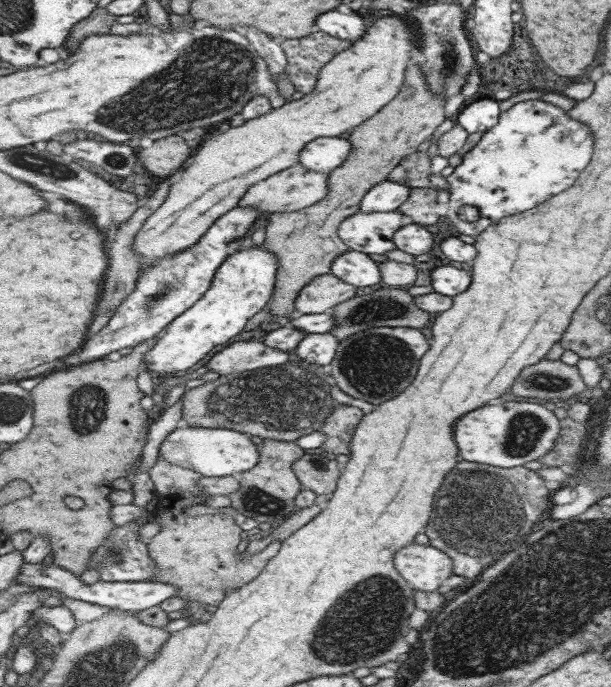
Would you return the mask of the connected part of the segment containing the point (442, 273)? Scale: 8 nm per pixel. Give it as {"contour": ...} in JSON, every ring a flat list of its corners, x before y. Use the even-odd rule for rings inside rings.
{"contour":[[438,266,432,270,431,286,441,294,454,297,468,290,472,283,472,273,455,266]]}

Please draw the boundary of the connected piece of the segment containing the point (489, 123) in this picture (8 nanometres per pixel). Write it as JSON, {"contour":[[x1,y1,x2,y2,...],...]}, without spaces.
{"contour":[[474,100,467,105,456,120,456,124,465,128,469,134,485,133,500,122,501,108,498,100]]}

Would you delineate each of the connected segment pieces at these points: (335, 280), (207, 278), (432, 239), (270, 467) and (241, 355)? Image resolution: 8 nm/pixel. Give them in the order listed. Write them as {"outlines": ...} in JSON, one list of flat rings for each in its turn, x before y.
{"outlines":[[[331,272,316,277,300,292,296,300,296,309,303,315,323,314,359,294,359,287,347,284]],[[236,207,227,215,217,219,212,227,209,227,207,234,193,247,187,251,173,255,172,258,161,259,155,267,149,267,138,278,136,289,125,299,125,302,118,306,114,316,111,316,107,324,91,338,77,354,73,354,71,364,65,366,77,366,83,363,90,363,101,360,121,348,135,346,139,343,158,337,169,325,174,323,176,318,188,311,196,302,199,302,203,295,211,288,216,277,216,272,228,258,227,244,245,236,251,226,259,217,266,214,253,207]],[[411,223,400,228,394,236,397,249,413,256,427,254,440,241,439,235,430,226]],[[267,440,260,463,251,471,239,474,240,487,234,493,228,494,230,506,244,516,273,526,283,522,286,517,292,517,299,510,296,496,305,489,292,466,305,455,305,449,295,441,285,444,284,441]],[[235,341,229,348,221,349,221,352,210,357,206,366,223,377,235,372,279,366,293,357,292,352,271,348,264,342]]]}

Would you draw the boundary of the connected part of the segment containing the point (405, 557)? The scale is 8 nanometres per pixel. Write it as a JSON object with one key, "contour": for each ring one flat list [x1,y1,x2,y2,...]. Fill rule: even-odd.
{"contour":[[411,544,409,548,401,548,397,551,396,558,397,570,401,576,405,577,416,590,421,592,442,592,445,590,441,586,443,580,447,580,451,574,454,574,456,562,446,552,439,548,425,544]]}

